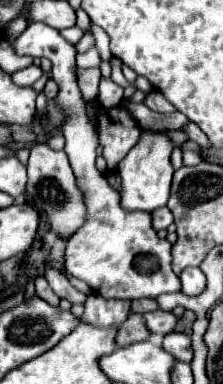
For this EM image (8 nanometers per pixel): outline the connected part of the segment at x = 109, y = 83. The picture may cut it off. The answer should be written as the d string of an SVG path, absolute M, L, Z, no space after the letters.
M100 78L100 102L102 106L118 106L124 98L124 88L112 78Z

